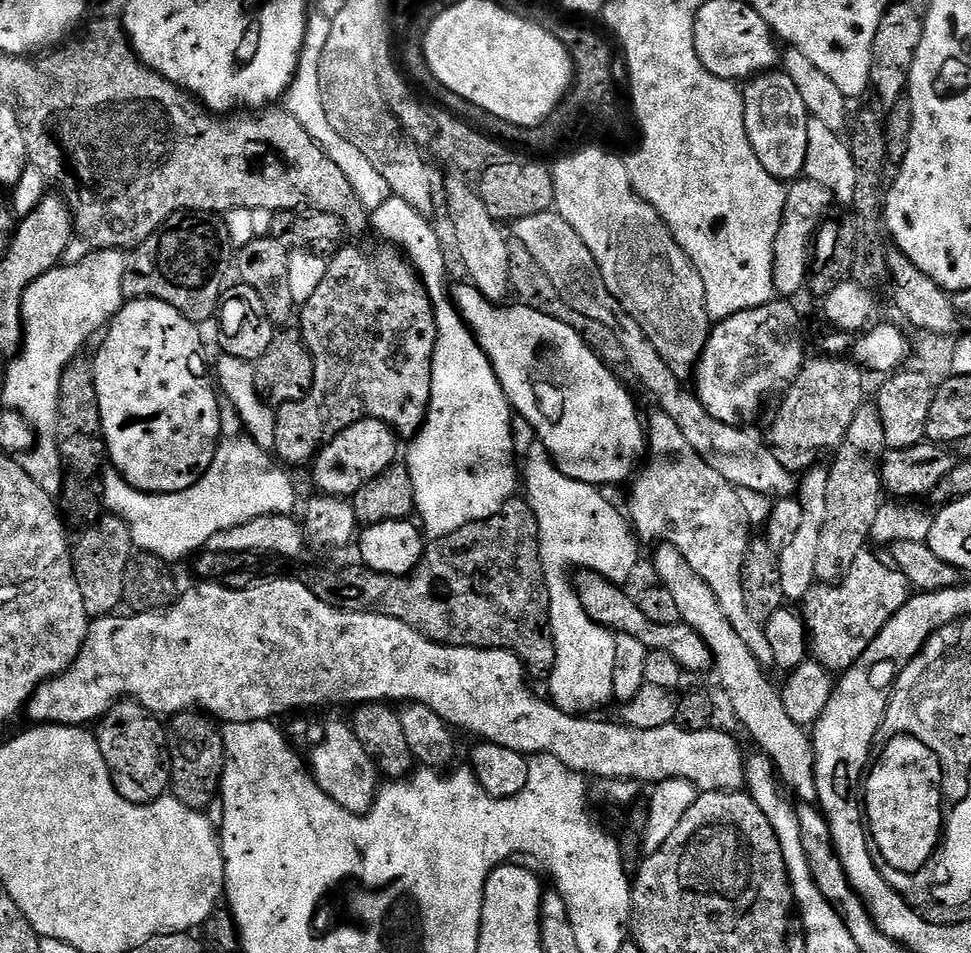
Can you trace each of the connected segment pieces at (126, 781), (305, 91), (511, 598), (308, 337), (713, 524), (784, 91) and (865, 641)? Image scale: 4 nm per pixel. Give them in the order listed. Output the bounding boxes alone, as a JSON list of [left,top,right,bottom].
[[94,698,173,804],[286,4,391,212],[298,499,556,678],[274,246,436,465],[630,410,772,665],[743,70,809,181],[802,550,914,674]]

